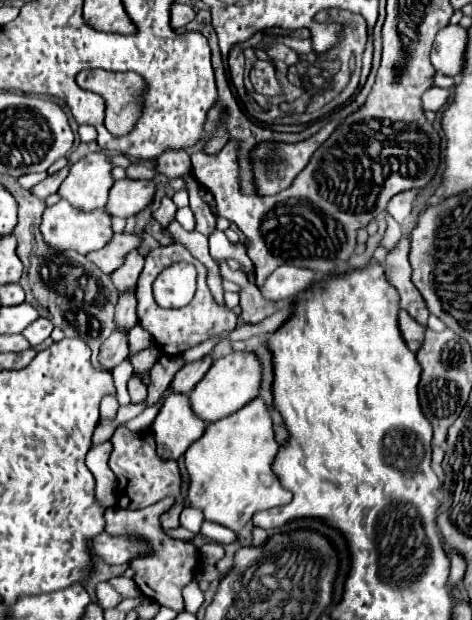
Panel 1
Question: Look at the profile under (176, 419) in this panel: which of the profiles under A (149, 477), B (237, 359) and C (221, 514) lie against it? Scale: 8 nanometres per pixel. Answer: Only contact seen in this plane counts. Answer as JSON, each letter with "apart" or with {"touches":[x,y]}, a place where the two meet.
{"A":{"touches":[156,451]},"B":{"touches":[193,412]},"C":{"touches":[196,439]}}

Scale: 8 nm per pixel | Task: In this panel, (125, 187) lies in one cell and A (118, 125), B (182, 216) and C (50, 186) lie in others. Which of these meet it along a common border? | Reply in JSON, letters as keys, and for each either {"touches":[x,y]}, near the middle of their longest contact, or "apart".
{"A":"apart","B":"apart","C":"apart"}

